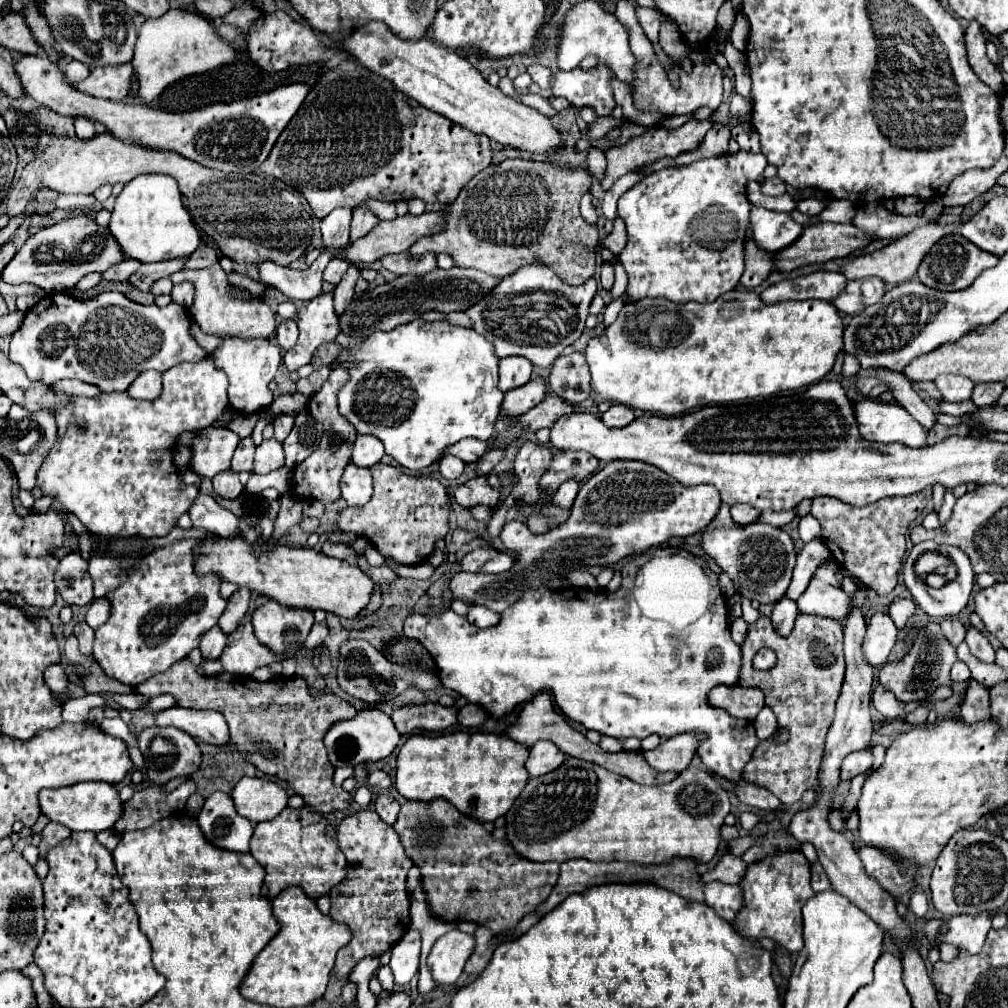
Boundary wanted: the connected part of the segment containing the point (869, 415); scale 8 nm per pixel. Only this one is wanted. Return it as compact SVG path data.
M858 396L852 402L858 430L864 440L880 444L900 442L912 448L926 446L928 434L900 404L876 402L866 396Z

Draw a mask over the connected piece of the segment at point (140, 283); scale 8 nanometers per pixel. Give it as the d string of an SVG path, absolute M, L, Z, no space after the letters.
M180 258L180 260L166 260L166 262L156 262L156 264L142 264L142 266L128 278L128 282L130 282L134 288L142 290L142 292L150 292L152 284L154 284L156 280L166 278L166 276L170 276L170 274L182 270L182 268L184 268L184 262L186 262L186 260Z

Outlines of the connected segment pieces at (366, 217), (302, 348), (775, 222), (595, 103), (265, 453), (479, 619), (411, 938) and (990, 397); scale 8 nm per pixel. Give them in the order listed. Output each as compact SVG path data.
M358 206L358 208L354 208L349 240L354 242L354 240L362 238L362 236L368 234L368 230L372 230L378 222L380 222L380 218L378 218L370 208L366 208L366 206Z
M322 294L310 300L308 304L300 306L296 318L300 328L300 338L296 346L284 354L284 366L292 372L308 364L314 350L324 342L336 340L340 332L332 306L332 294Z
M752 206L750 224L752 224L754 242L762 250L770 250L770 252L784 250L794 240L798 240L804 230L800 224L796 224L790 218L790 214L772 212L760 206Z
M598 64L590 70L582 70L580 66L574 70L558 70L552 82L554 98L568 98L576 106L588 106L596 112L596 116L610 116L616 108L610 80L614 72L606 64Z
M264 440L256 448L254 456L254 472L256 474L268 474L272 470L278 470L284 466L284 450L278 440Z
M470 606L470 612L468 612L468 620L478 626L478 628L488 628L488 626L494 626L500 622L500 614L490 610L490 608L482 608L482 606Z
M410 930L394 948L390 958L390 968L394 972L396 986L404 986L418 974L418 960L420 960L420 932Z
M992 382L992 384L976 384L972 390L972 402L976 406L990 406L998 400L1002 394L1004 384L1002 382Z

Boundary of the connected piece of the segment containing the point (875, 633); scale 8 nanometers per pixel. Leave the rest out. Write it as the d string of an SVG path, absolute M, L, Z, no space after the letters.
M874 612L874 616L866 626L866 638L864 638L866 660L874 668L880 668L888 660L888 654L892 652L896 638L898 638L898 628L890 618L890 614Z

